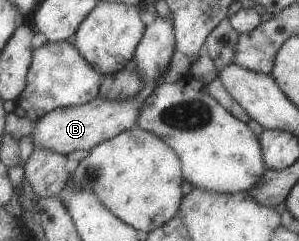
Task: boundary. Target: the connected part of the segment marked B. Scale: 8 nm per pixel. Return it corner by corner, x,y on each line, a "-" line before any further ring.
136,95
122,99
122,101
111,101
100,97
85,105
64,107
52,111
51,114
35,122
35,128
30,137
33,140
34,148
46,147
50,151
63,155
78,150
91,151
106,139
111,139
122,131
132,129
138,121
142,109
142,101

